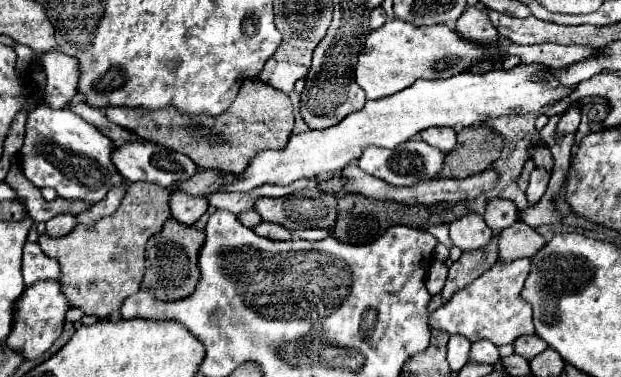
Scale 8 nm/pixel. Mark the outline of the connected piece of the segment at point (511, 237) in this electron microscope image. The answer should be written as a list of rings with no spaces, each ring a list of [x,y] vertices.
[[[516,223],[498,233],[498,261],[512,263],[522,257],[534,257],[546,245],[544,237],[526,223]]]

